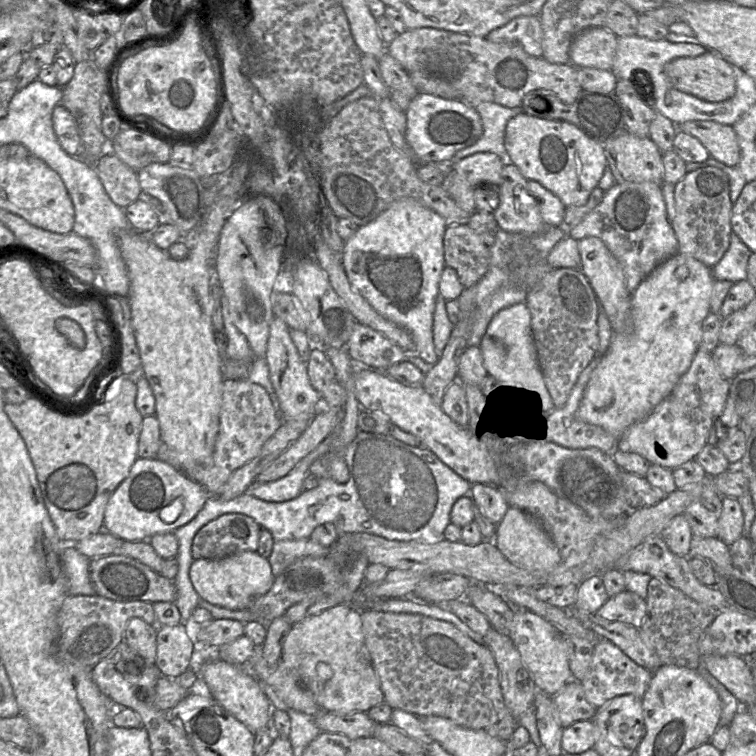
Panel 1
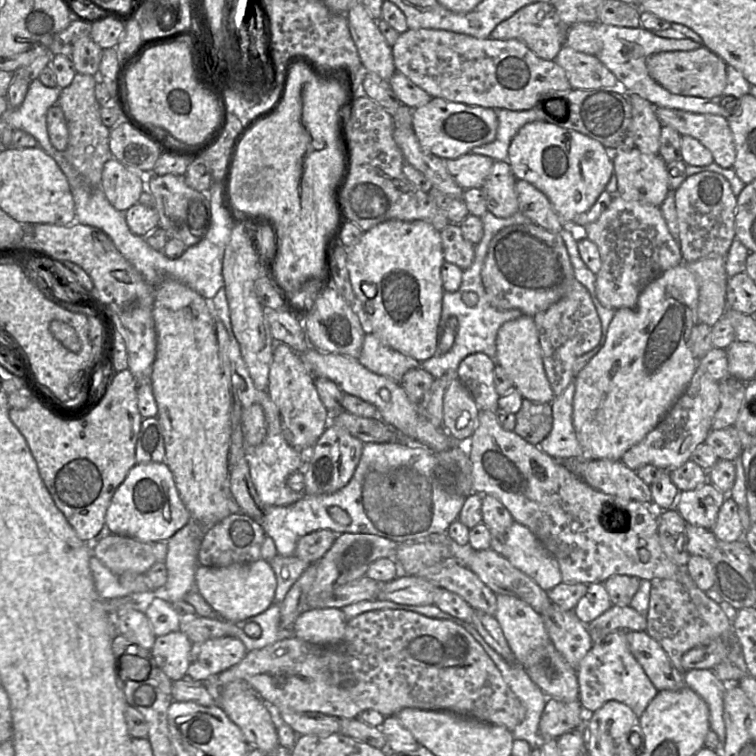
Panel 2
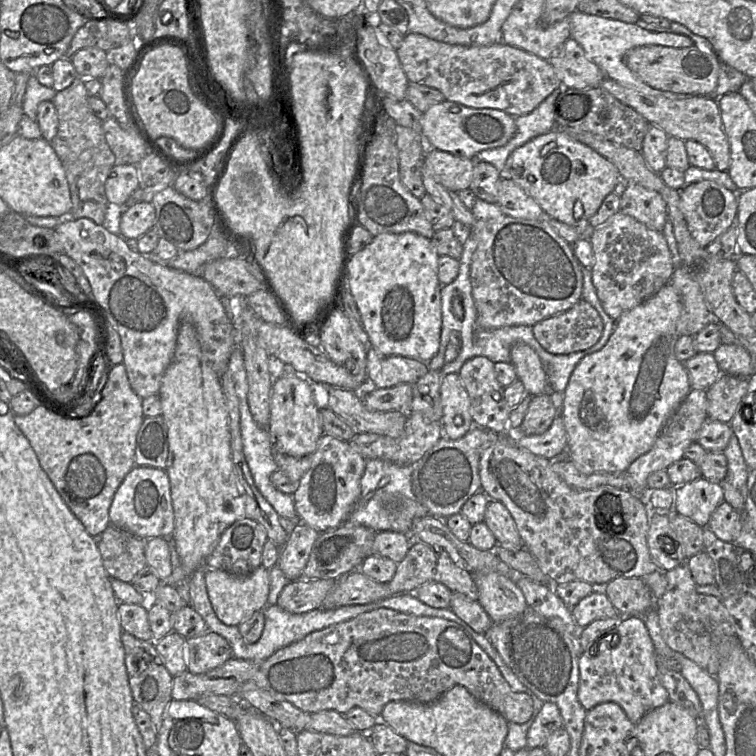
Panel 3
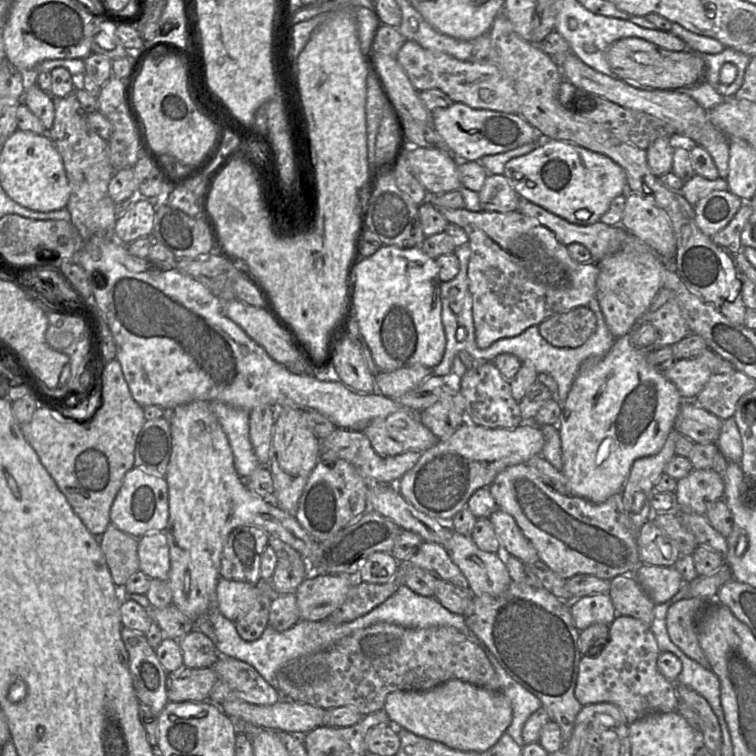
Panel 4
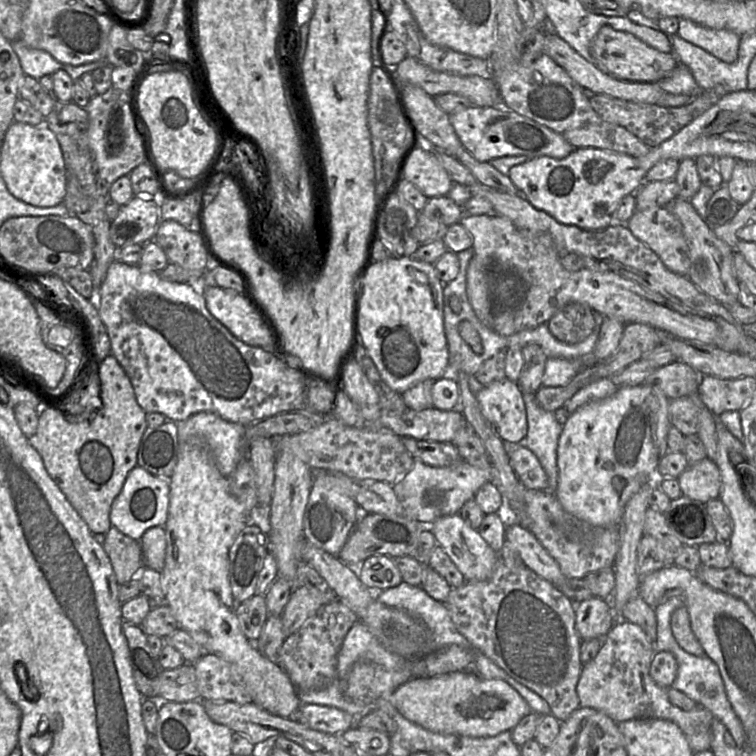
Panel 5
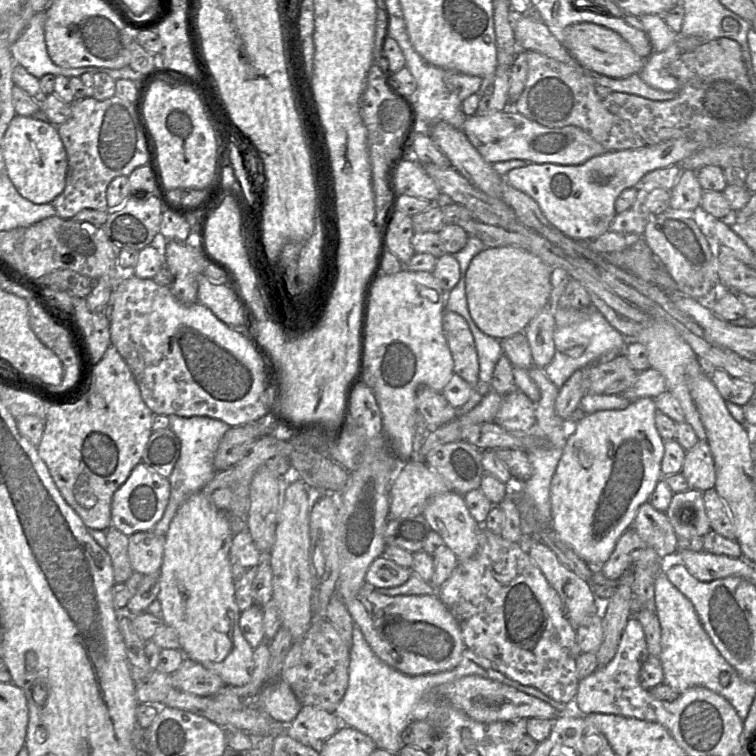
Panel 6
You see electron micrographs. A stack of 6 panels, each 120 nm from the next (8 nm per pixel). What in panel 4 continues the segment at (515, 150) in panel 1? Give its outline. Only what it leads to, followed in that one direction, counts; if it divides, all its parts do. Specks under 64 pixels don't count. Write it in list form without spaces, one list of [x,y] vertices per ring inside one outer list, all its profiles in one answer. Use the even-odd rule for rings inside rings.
[[[553,139],[543,140],[532,152],[509,160],[505,165],[504,176],[520,198],[525,198],[568,222],[581,226],[599,222],[611,201],[622,194],[623,187],[627,183],[624,169],[607,156]]]

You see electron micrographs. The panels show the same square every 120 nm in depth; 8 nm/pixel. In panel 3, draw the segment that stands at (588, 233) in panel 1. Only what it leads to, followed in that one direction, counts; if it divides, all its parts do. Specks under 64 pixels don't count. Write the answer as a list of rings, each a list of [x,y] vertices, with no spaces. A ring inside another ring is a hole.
[[[621,211],[593,228],[589,239],[594,253],[592,281],[605,312],[617,321],[624,312],[640,305],[663,286],[670,284],[676,267],[663,233],[648,228]]]

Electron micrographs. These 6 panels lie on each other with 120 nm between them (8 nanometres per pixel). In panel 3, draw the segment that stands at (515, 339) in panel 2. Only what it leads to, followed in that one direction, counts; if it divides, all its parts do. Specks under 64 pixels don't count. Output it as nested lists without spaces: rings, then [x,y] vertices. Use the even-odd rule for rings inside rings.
[[[515,343],[511,348],[511,363],[517,379],[523,383],[529,395],[535,396],[547,391],[547,375],[538,354],[529,345]]]

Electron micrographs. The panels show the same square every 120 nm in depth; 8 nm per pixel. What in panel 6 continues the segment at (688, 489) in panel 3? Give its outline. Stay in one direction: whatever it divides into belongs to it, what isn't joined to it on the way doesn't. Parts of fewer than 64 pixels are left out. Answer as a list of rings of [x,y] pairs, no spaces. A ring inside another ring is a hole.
[[[699,440],[685,453],[681,473],[689,488],[704,492],[715,487],[714,460],[707,440]]]

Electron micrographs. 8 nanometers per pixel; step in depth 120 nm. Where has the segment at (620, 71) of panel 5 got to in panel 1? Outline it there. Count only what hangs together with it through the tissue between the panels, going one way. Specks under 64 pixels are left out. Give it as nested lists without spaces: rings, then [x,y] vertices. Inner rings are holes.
[[[707,51],[697,57],[675,58],[666,63],[664,72],[675,89],[707,102],[716,103],[728,100],[736,92],[736,79],[732,65],[722,55],[712,51]]]

